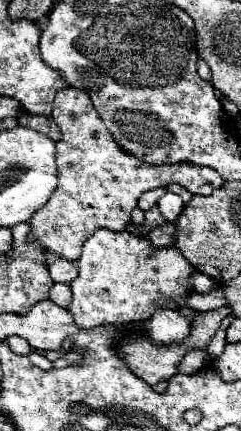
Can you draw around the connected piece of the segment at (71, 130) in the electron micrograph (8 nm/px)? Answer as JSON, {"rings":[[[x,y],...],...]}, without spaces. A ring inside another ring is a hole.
{"rings":[[[63,88],[57,92],[57,96],[53,100],[53,116],[51,118],[55,120],[55,124],[61,130],[61,140],[57,142],[57,154],[55,154],[55,158],[57,158],[57,188],[55,188],[53,196],[47,200],[47,204],[41,206],[31,216],[29,238],[59,258],[65,258],[71,262],[79,260],[83,242],[99,228],[107,228],[111,232],[123,232],[127,228],[127,224],[131,222],[131,210],[137,206],[139,196],[147,190],[177,182],[177,184],[185,186],[191,194],[209,196],[213,190],[217,190],[223,184],[219,172],[213,168],[197,168],[193,164],[153,166],[153,164],[147,164],[135,156],[129,156],[127,152],[117,148],[113,136],[109,136],[109,130],[105,128],[103,120],[97,116],[95,108],[91,106],[89,96],[77,88]]]}

